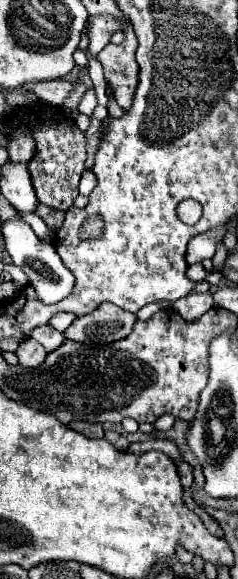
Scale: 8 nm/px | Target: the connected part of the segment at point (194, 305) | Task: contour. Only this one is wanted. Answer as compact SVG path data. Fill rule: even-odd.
M190 292L190 296L184 296L182 300L176 300L172 304L172 308L184 318L184 320L196 320L200 318L206 310L210 310L212 304L212 292Z

